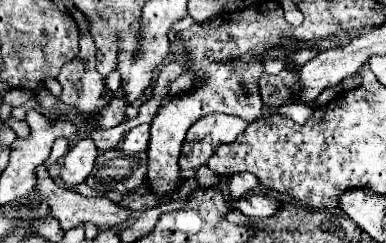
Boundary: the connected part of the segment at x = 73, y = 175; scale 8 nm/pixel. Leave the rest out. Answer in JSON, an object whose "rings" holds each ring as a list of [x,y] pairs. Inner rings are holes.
{"rings":[[[90,138],[76,140],[76,144],[64,156],[64,166],[60,170],[60,178],[66,182],[66,186],[72,188],[84,182],[94,168],[96,156],[98,156],[98,150]]]}

